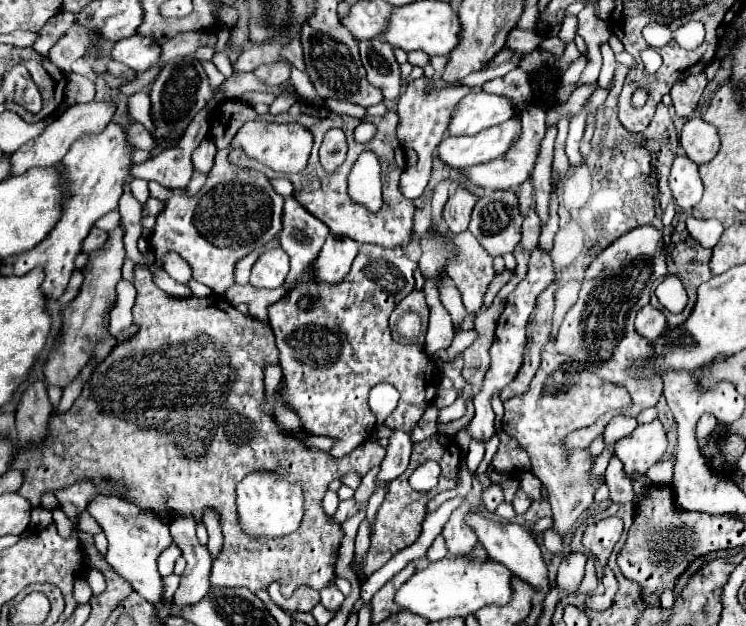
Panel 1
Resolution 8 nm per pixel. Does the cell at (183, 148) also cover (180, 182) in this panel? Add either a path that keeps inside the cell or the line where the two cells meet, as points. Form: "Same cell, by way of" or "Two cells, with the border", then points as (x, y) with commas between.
Same cell, by way of (182, 165)

